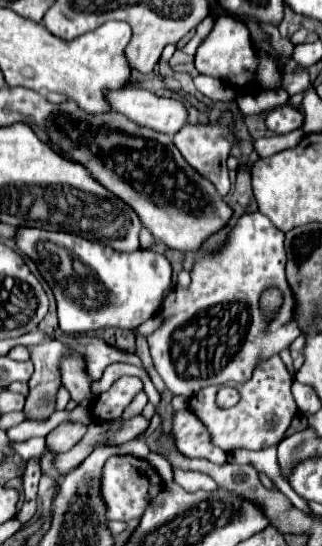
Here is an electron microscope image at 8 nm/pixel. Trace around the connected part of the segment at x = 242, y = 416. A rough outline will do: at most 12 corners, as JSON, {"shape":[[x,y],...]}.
{"shape":[[281,357],[261,361],[237,405],[201,389],[191,411],[213,441],[271,447],[299,415]]}

